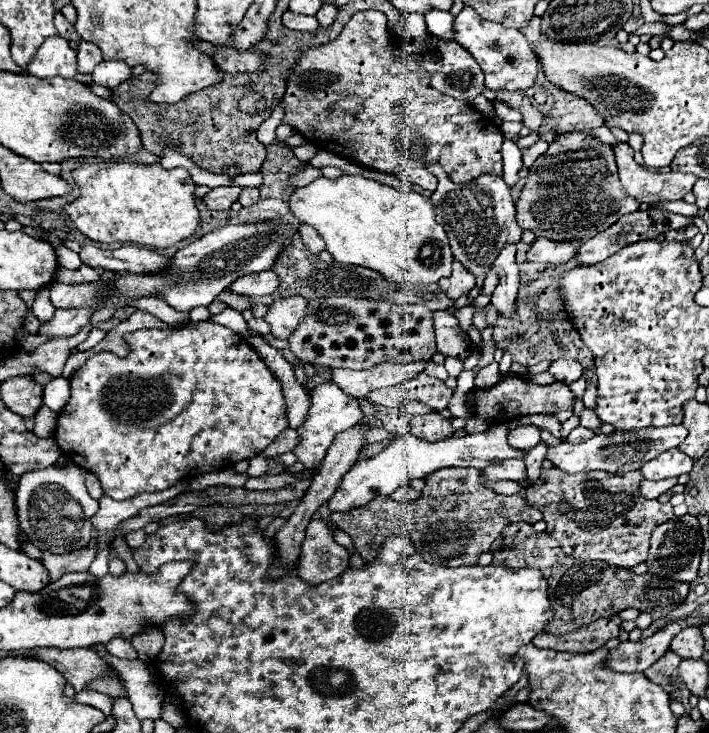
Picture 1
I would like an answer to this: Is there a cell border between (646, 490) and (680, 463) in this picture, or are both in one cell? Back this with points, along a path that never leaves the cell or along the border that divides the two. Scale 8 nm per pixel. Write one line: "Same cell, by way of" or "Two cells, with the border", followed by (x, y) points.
Two cells, with the border (644, 479), (659, 481), (677, 477)

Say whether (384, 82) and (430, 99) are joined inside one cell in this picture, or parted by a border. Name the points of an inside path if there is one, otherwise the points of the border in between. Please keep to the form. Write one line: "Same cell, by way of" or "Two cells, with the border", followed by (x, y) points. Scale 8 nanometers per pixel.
Same cell, by way of (409, 83)

